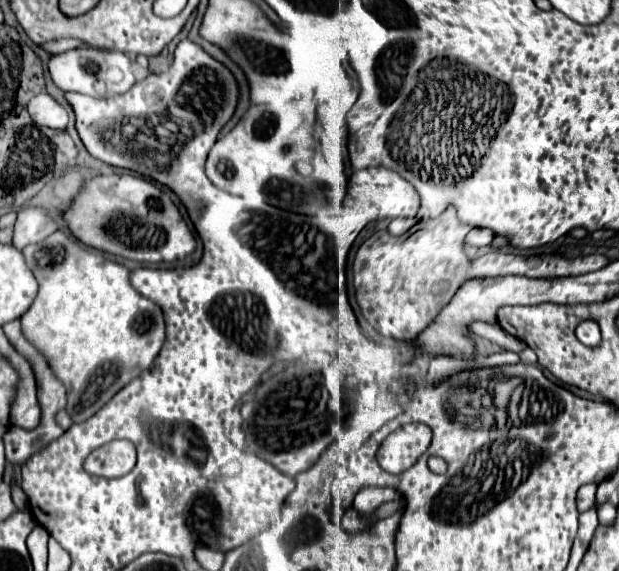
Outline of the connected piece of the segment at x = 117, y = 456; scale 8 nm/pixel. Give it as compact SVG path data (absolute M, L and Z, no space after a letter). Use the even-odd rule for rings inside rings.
M113 441L87 457L87 473L97 477L123 477L135 467L135 447L129 441Z

